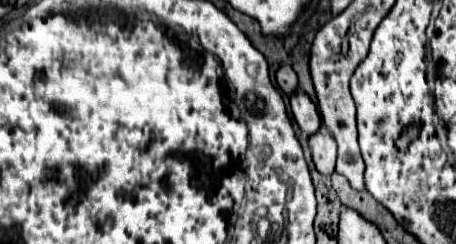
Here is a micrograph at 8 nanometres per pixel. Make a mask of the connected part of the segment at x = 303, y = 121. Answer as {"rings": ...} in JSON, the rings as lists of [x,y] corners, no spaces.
{"rings":[[[299,90],[299,94],[291,94],[291,112],[305,134],[313,134],[321,126],[317,106],[303,90]]]}

